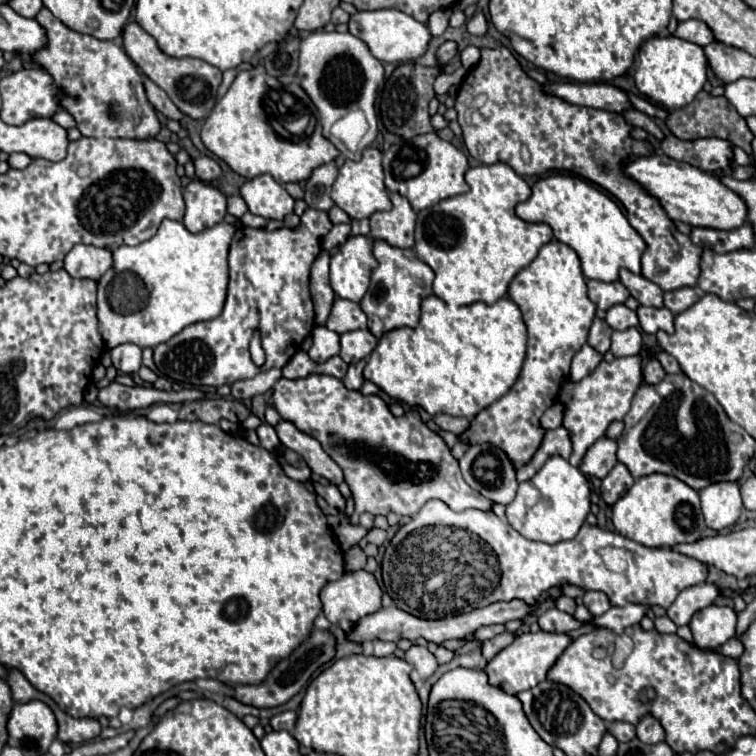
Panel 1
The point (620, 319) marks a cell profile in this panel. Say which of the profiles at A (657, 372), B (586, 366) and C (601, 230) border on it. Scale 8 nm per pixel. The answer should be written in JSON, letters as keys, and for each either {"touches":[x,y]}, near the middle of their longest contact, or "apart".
{"A":"apart","B":"apart","C":"apart"}

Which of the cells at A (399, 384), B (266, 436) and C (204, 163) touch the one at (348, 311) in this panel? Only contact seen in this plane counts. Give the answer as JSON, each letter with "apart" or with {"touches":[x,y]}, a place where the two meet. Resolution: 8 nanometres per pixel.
{"A":"apart","B":"apart","C":"apart"}

